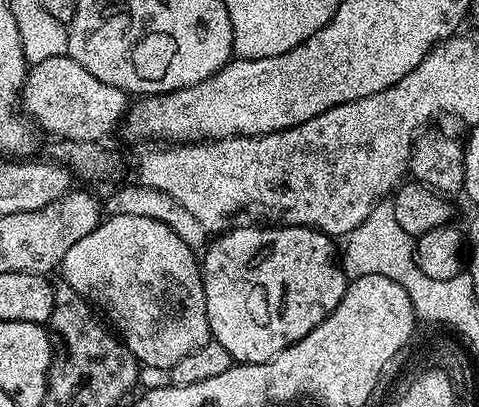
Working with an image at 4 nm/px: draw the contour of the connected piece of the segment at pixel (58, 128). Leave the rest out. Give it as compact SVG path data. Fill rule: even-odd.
M69 54L33 64L24 81L20 102L25 116L34 123L36 121L57 140L96 143L106 140L115 127L117 130L118 120L129 106L130 99L125 91L106 85L106 81L98 81L94 73L82 69L82 65Z

